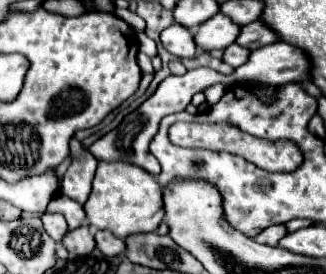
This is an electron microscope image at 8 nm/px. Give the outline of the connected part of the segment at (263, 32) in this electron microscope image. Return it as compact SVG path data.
M251 22L247 26L241 28L239 32L239 38L235 40L235 44L247 48L247 50L255 50L255 48L261 48L261 46L267 46L271 42L277 42L277 36L273 30L269 30L263 22Z

